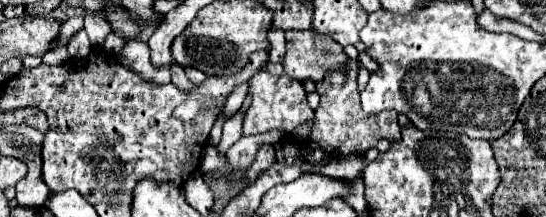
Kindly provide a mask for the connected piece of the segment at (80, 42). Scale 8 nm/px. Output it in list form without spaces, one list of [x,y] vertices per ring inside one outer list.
[[[84,29],[72,36],[67,50],[71,58],[85,58],[91,52],[92,45]]]

